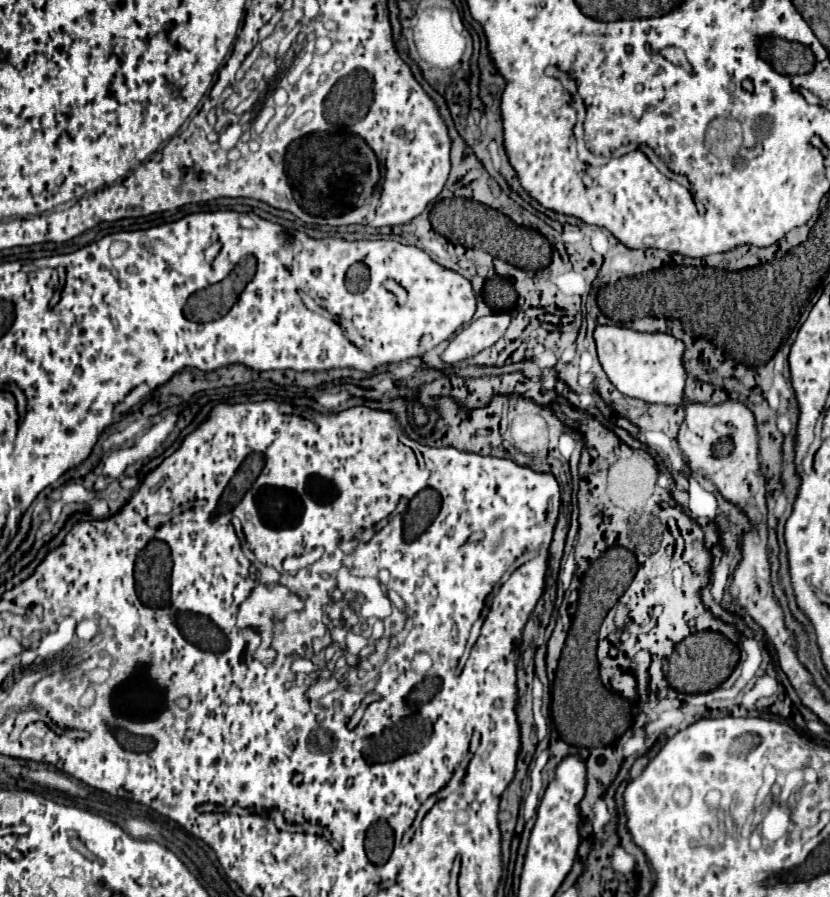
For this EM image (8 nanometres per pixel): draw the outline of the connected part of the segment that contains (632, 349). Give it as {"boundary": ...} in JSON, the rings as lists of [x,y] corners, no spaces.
{"boundary":[[[598,326],[594,332],[598,358],[608,380],[624,396],[650,404],[681,405],[686,372],[682,366],[684,344],[670,334],[642,334],[622,326]]]}

